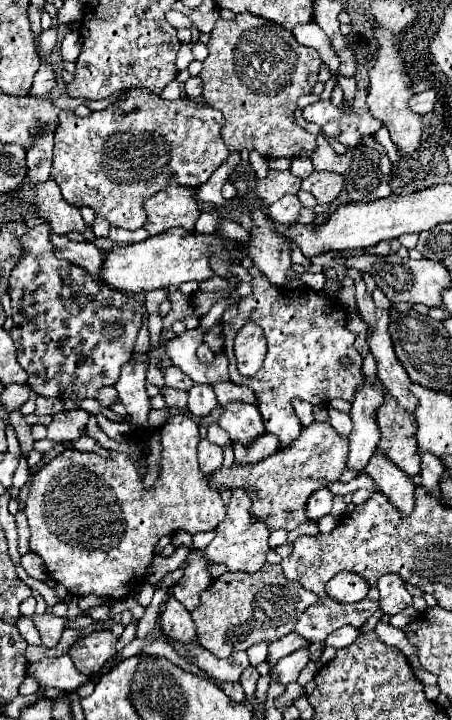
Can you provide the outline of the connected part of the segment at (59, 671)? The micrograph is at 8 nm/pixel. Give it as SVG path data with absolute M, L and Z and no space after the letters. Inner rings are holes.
M62 654L58 658L42 658L40 662L28 664L28 674L36 676L44 688L78 690L78 686L88 682L88 676L74 666L68 654Z

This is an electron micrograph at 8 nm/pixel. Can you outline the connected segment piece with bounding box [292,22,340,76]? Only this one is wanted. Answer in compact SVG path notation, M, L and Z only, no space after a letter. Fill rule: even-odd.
M308 22L308 24L296 24L296 26L292 28L292 34L294 34L294 38L296 38L298 44L316 48L322 61L329 66L330 74L336 76L340 60L338 60L338 56L332 52L330 40L328 40L328 36L318 28L318 24L314 24L314 22Z

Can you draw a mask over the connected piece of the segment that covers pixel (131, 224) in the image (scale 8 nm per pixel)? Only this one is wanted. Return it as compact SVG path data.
M146 88L122 90L118 100L106 110L92 112L86 118L78 118L74 112L60 112L58 120L60 126L54 136L54 164L50 178L60 186L66 202L74 206L90 206L112 226L124 230L138 230L144 226L146 198L164 190L166 186L196 188L208 182L214 170L230 156L220 136L224 126L222 112L206 104L196 104L190 98L164 100Z

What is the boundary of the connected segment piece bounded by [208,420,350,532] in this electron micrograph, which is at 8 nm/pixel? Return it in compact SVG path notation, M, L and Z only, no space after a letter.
M312 422L310 426L302 428L300 436L286 448L286 450L278 450L274 452L270 458L264 458L262 462L254 464L254 466L232 466L230 470L226 468L220 468L218 472L214 472L208 482L218 490L218 488L246 488L250 490L250 494L254 494L252 498L252 514L262 518L266 522L266 526L270 526L270 530L276 530L276 528L284 528L284 530L294 530L298 528L302 522L306 522L306 514L304 514L304 504L306 504L306 498L322 488L322 486L328 486L328 482L336 482L346 466L346 458L348 458L348 448L350 448L350 438L348 436L342 436L338 434L332 424L328 422Z

